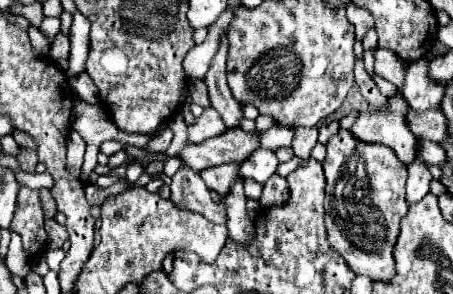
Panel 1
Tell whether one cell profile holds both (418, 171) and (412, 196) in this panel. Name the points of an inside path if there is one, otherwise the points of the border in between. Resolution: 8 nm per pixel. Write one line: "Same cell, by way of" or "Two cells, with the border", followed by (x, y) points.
Same cell, by way of (413, 184)

